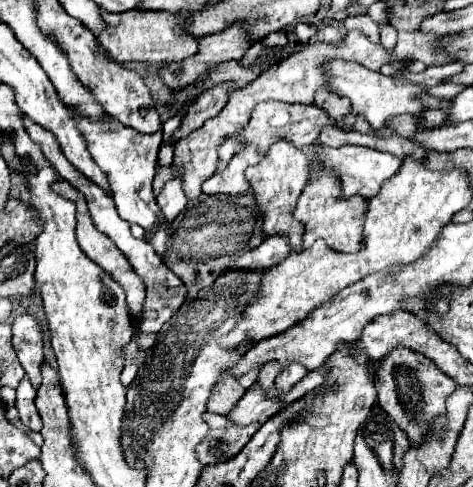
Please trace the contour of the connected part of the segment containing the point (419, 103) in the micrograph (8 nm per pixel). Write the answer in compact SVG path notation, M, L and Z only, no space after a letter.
M346 60L326 62L326 82L324 82L324 86L328 90L334 90L338 96L350 98L352 112L344 118L344 124L348 128L354 124L356 116L364 116L374 130L382 130L390 116L398 116L398 114L420 116L422 108L448 108L450 106L450 100L440 100L440 98L428 96L422 86L410 84L406 80L396 80L394 82L394 78L390 78L390 76L366 70L364 66L354 64L354 62L346 62Z

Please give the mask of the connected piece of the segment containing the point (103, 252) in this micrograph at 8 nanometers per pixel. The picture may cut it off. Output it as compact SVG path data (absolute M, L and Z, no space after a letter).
M58 178L58 182L54 182L54 192L56 194L62 194L66 200L72 200L78 208L78 214L76 214L76 236L78 236L78 244L80 248L98 264L102 266L126 292L126 300L128 300L128 308L130 308L130 314L132 318L142 314L142 302L144 302L144 296L146 296L146 286L142 286L142 280L138 278L138 274L134 274L134 270L130 270L130 262L126 262L126 256L114 246L114 242L110 242L110 238L106 238L100 230L96 230L96 226L92 224L92 218L88 214L88 206L86 206L86 200L84 200L84 194L80 194L78 190L74 190L74 186L70 186L66 180Z

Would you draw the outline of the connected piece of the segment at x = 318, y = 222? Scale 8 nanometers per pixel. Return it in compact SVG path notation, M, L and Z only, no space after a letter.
M320 172L316 178L312 178L294 210L294 218L306 226L302 236L302 246L310 248L318 238L322 238L330 250L338 252L354 252L362 244L362 218L366 216L366 200L362 196L352 198L338 198L340 196L340 184L338 178L332 172Z

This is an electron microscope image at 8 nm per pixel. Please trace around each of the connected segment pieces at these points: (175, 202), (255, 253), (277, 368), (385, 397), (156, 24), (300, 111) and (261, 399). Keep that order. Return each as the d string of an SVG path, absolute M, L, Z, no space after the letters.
M172 178L170 182L166 182L166 186L162 188L160 196L156 198L160 210L162 210L162 218L166 218L166 224L174 222L174 218L184 210L184 206L188 204L188 198L184 196L182 190L182 182L180 178Z
M276 234L276 236L268 236L262 240L262 244L250 252L246 252L244 256L232 260L228 264L228 270L266 270L270 266L276 266L278 262L282 262L290 252L290 244L288 238Z
M268 362L268 364L260 370L256 382L258 382L262 388L274 388L274 378L276 378L280 372L282 372L282 366L280 366L278 362Z
M398 346L378 362L376 390L380 408L408 434L410 444L420 444L426 438L434 418L446 412L444 402L456 390L456 382L440 372L426 356L406 346Z
M102 10L102 18L106 18L106 26L110 26L110 34L102 34L98 42L102 42L102 50L114 58L114 62L154 62L168 64L184 60L198 50L198 40L194 36L182 34L184 16L174 16L168 12L140 12L128 10L120 14L108 14Z
M258 104L258 106L252 110L252 118L250 118L246 130L242 130L242 134L240 134L242 142L226 142L226 144L220 146L220 164L218 164L216 172L222 172L222 170L228 166L230 158L232 158L236 152L244 150L246 146L250 146L250 144L258 146L258 152L260 152L262 156L264 156L266 150L268 150L274 142L278 142L278 140L286 140L286 142L292 142L292 144L298 146L298 148L306 148L306 146L310 146L310 144L316 142L322 126L326 126L326 124L332 124L332 126L334 126L336 122L334 122L330 116L326 116L318 106Z
M254 384L252 388L246 390L246 394L240 398L238 406L234 406L234 410L226 418L230 422L234 422L236 426L248 426L250 422L264 424L268 418L272 418L280 410L282 410L282 404L280 404L278 396L266 398L266 392L258 384Z

